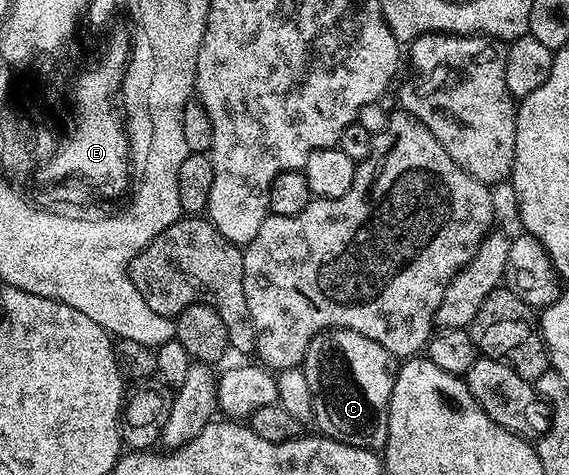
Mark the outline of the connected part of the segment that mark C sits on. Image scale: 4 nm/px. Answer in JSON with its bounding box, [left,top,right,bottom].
[302,327,398,452]

